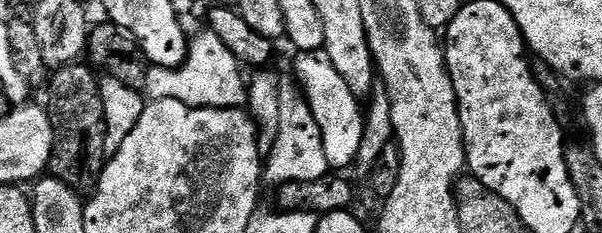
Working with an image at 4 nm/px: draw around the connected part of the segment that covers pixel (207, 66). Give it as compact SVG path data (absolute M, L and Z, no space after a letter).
M203 30L196 40L194 37L190 41L187 57L180 68L148 67L145 92L151 100L176 100L185 102L190 108L243 108L247 103L247 84L242 70L241 61L227 49L225 42L210 30Z

